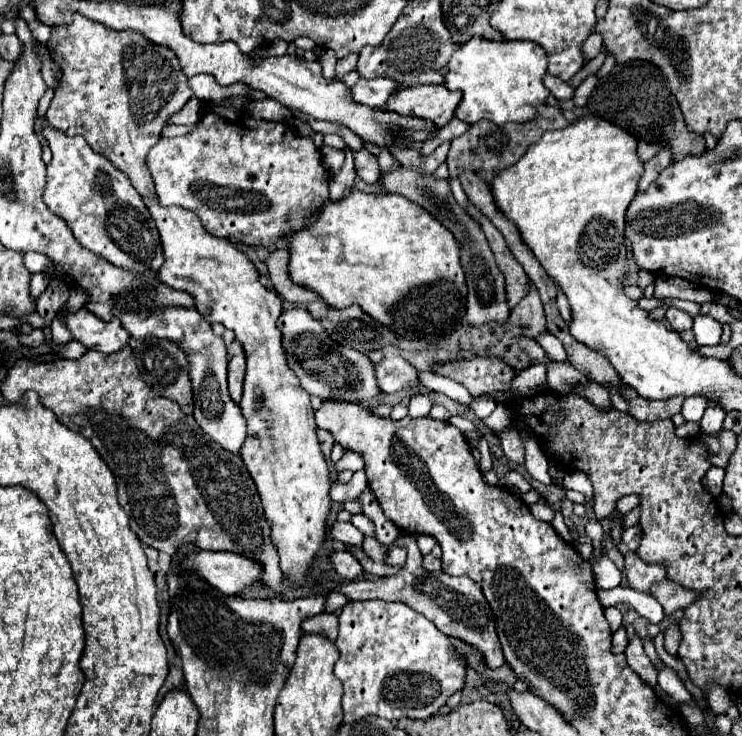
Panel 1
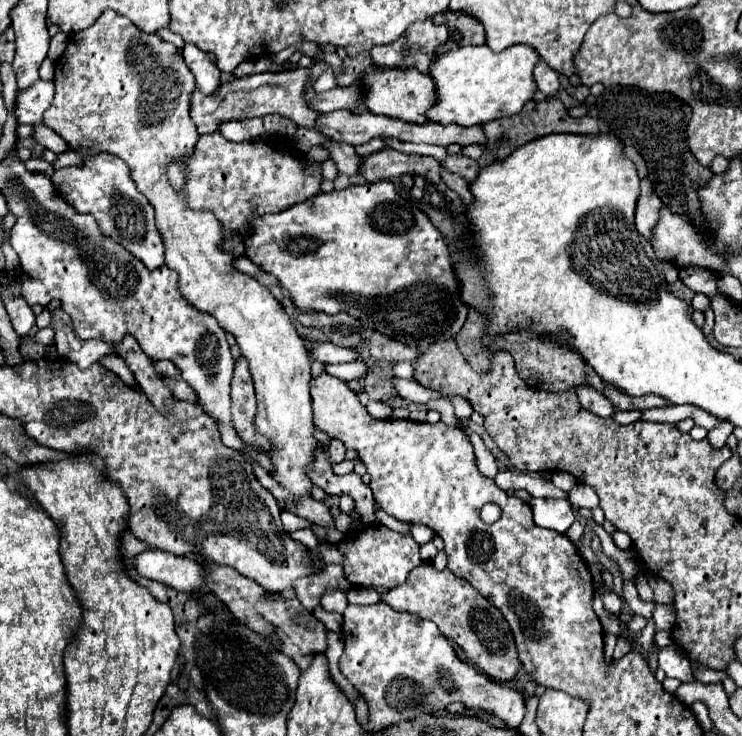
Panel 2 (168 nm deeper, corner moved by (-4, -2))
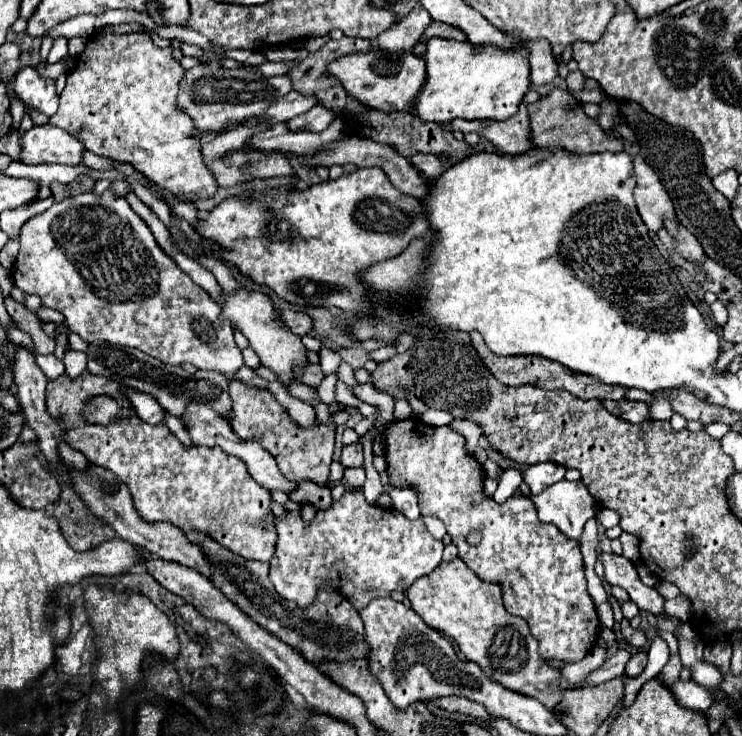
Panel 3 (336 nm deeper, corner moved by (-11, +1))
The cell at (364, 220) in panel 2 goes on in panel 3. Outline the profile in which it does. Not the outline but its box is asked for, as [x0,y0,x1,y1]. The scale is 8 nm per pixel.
[193,167,431,313]

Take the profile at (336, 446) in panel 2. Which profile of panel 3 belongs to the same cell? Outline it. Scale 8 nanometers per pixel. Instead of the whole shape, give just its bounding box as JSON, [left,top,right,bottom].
[341,443,363,467]

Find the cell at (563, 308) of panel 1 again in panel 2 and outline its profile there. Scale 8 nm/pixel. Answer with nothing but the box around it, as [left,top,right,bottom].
[442,170,474,204]

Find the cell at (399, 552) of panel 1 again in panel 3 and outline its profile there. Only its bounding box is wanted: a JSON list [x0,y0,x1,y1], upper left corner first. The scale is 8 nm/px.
[269,489,443,611]

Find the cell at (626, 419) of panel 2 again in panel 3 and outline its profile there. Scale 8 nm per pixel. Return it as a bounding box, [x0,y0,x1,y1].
[651,397,673,419]

